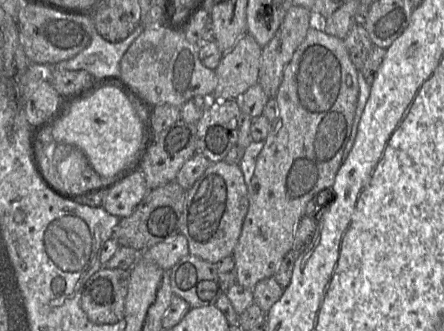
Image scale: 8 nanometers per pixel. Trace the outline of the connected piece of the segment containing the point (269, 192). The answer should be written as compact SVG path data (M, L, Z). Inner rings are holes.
M314 23L284 69L275 97L278 114L270 123L248 185L248 211L232 254L237 271L236 283L239 285L253 289L259 281L274 277L281 260L293 248L297 226L306 216L309 201L325 189L334 189L358 106L357 78L357 69L350 60L344 41L326 34L320 25Z

